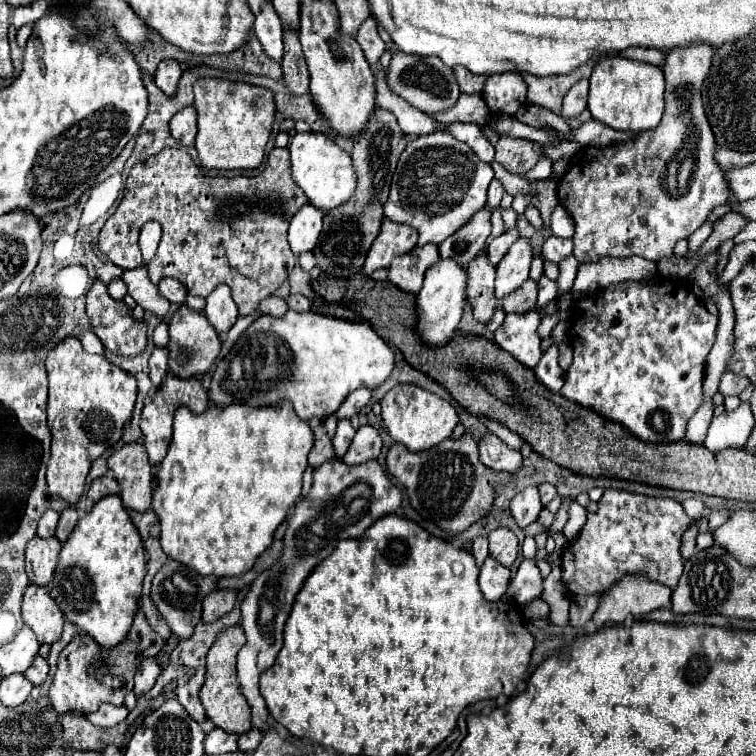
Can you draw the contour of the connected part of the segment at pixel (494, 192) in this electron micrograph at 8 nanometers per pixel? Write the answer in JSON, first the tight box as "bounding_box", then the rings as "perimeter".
{"bounding_box":[487,178,505,208],"perimeter":[[[495,178],[495,180],[491,182],[491,186],[489,186],[489,200],[487,200],[487,202],[489,202],[491,206],[497,208],[497,206],[501,204],[501,196],[503,196],[503,192],[505,192],[505,188],[503,188],[501,180]]]}

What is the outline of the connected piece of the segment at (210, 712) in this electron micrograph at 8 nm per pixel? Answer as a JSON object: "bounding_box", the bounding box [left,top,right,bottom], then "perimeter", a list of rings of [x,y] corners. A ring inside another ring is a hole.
{"bounding_box":[199,624,253,734],"perimeter":[[[239,624],[229,626],[215,638],[215,642],[207,654],[207,676],[205,676],[201,694],[199,694],[201,702],[205,706],[205,712],[213,720],[213,724],[231,734],[245,734],[253,728],[251,706],[241,692],[241,684],[237,680],[237,668],[235,668],[235,656],[243,648],[243,644],[245,644],[245,634]]]}

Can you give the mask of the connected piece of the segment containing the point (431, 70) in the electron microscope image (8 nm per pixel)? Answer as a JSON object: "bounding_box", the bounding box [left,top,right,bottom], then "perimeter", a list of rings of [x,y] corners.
{"bounding_box":[387,50,459,114],"perimeter":[[[397,50],[391,58],[391,64],[387,68],[387,86],[393,94],[401,96],[405,102],[409,102],[413,108],[425,112],[425,114],[437,114],[453,108],[453,104],[459,98],[459,86],[453,78],[453,70],[449,66],[443,66],[439,58],[425,58],[425,56],[411,56],[411,54],[401,54]]]}

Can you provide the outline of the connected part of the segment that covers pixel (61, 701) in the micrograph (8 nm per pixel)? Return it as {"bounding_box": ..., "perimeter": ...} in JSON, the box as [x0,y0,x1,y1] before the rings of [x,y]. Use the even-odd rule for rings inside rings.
{"bounding_box":[49,610,163,714],"perimeter":[[[141,610],[135,614],[127,638],[111,650],[97,646],[97,642],[93,642],[93,638],[87,634],[77,634],[59,654],[57,674],[53,676],[53,684],[49,690],[49,698],[55,712],[89,714],[95,712],[103,702],[121,706],[125,694],[133,690],[133,676],[141,660],[157,656],[161,648],[163,648],[163,638],[151,630]],[[93,658],[95,658],[95,670],[93,670]]]}

